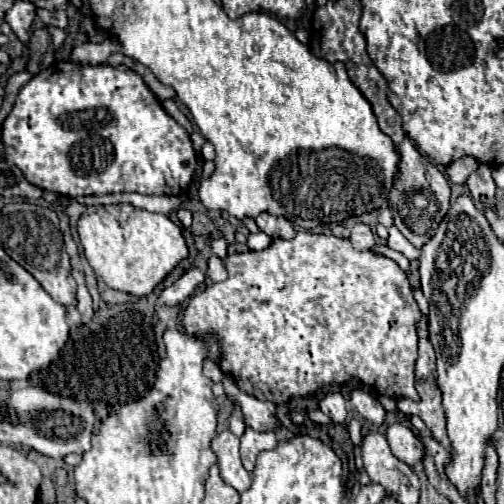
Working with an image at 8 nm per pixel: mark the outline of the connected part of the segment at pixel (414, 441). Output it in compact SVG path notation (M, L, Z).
M400 422L388 426L386 438L392 448L392 454L398 460L406 462L408 466L414 466L416 462L420 462L426 456L426 450L424 450L424 444L420 442L420 438L408 426L404 426Z

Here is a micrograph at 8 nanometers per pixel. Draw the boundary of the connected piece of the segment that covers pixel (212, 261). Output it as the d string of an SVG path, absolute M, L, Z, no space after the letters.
M213 256L208 260L206 274L214 283L222 282L228 278L221 258Z

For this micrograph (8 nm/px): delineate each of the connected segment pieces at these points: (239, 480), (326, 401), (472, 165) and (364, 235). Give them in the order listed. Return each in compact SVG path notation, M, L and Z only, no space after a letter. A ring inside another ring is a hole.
M224 430L212 440L212 450L218 456L218 468L224 482L238 492L248 490L252 484L252 476L240 462L240 438L234 436L230 430Z
M330 392L320 400L320 410L332 420L332 422L344 422L346 420L346 402L340 394Z
M464 156L462 160L454 160L454 164L448 164L444 170L448 174L448 178L456 184L464 184L466 178L478 168L478 160L474 160L472 156Z
M362 222L360 224L354 224L354 228L350 232L350 242L358 250L370 250L370 248L376 246L376 240L374 240L372 230L366 224L362 224Z

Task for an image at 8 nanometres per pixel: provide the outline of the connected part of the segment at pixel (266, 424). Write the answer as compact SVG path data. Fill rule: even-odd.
M224 378L222 384L224 384L226 396L230 398L230 402L240 406L240 412L242 412L246 426L258 428L260 432L268 432L268 430L276 432L282 426L278 416L276 416L276 404L248 396L246 392L242 392L236 386L236 382L232 378Z

